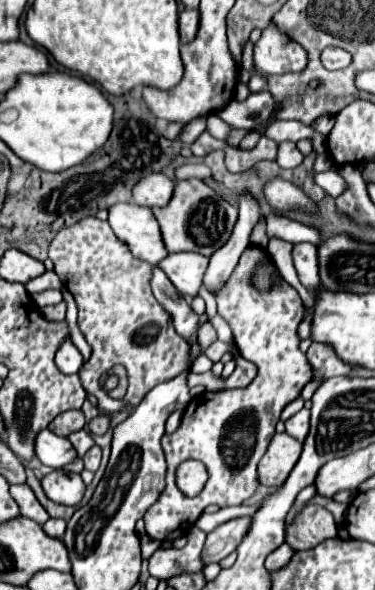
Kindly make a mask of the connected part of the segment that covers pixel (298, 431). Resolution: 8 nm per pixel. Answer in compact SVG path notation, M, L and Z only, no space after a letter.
M301 409L299 413L295 413L291 419L285 421L287 433L299 441L305 441L307 433L309 433L309 411Z

